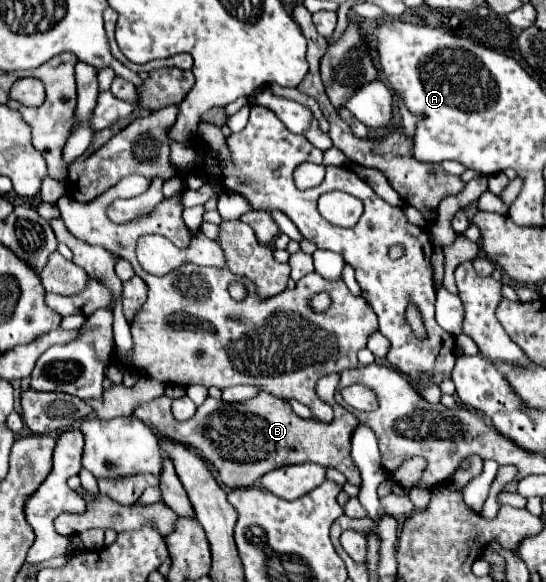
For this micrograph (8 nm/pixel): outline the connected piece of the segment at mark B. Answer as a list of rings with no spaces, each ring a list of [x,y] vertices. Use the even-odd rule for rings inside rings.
[[[267,393],[241,403],[225,403],[207,397],[189,421],[173,419],[171,399],[167,397],[157,397],[151,403],[137,407],[133,415],[155,429],[159,437],[197,449],[209,463],[213,463],[223,485],[229,489],[253,487],[255,481],[273,469],[307,461],[333,467],[347,477],[347,483],[359,485],[359,471],[353,467],[349,457],[355,417],[341,405],[335,405],[335,417],[331,423],[301,419],[293,413],[289,403],[283,403]]]

